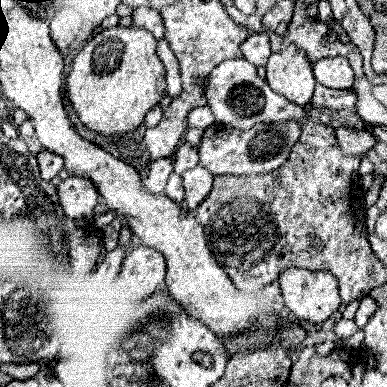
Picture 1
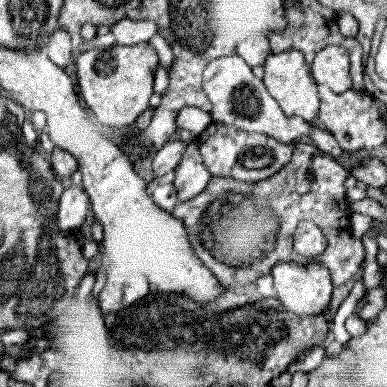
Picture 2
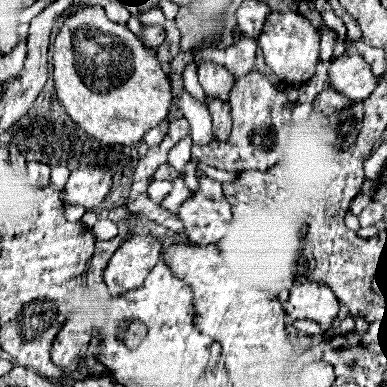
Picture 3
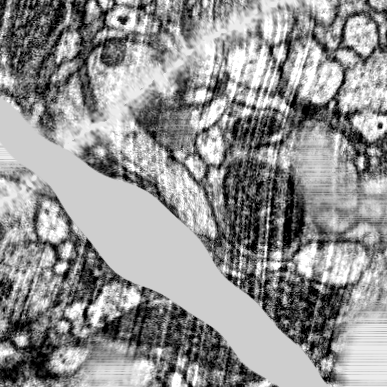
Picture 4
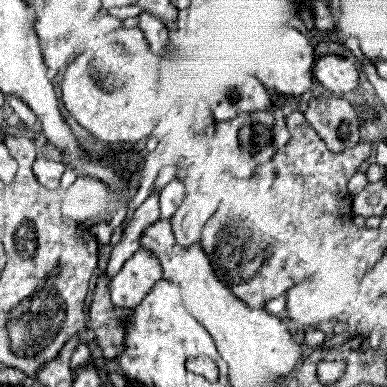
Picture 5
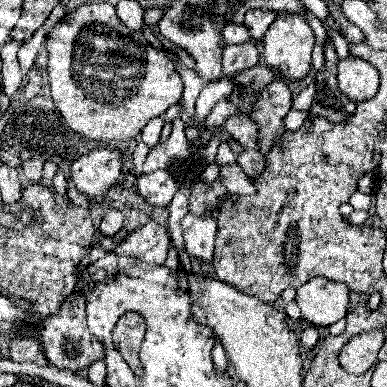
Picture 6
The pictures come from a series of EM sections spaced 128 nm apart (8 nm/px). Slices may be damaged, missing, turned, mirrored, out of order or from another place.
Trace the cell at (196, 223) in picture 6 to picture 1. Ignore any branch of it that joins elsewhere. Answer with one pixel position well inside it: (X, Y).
(198, 184)

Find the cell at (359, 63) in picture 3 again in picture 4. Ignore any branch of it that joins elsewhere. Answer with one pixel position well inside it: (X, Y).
(361, 31)

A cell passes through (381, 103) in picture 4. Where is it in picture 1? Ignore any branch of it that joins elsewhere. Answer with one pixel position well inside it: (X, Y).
(335, 100)

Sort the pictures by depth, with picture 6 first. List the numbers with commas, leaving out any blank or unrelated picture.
6, 3, 5, 1, 2, 4

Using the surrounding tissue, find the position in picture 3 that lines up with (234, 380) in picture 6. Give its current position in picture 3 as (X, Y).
(224, 379)

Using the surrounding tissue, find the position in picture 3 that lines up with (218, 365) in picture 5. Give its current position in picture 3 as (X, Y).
(217, 353)

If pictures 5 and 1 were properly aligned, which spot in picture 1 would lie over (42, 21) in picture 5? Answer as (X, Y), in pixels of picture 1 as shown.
(47, 14)

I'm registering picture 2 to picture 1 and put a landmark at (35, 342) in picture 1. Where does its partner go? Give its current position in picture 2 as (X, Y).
(39, 321)

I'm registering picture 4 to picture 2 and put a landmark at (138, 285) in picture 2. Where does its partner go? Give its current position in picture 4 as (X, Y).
(137, 294)

